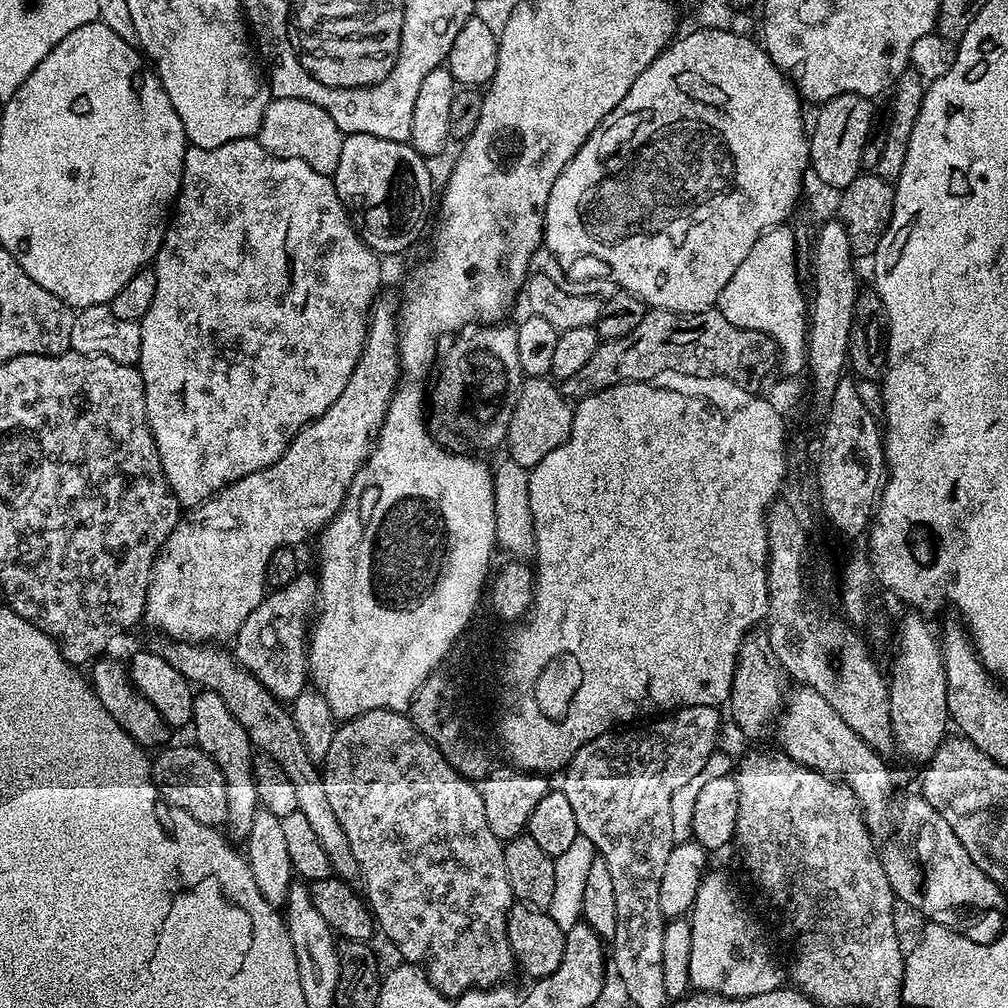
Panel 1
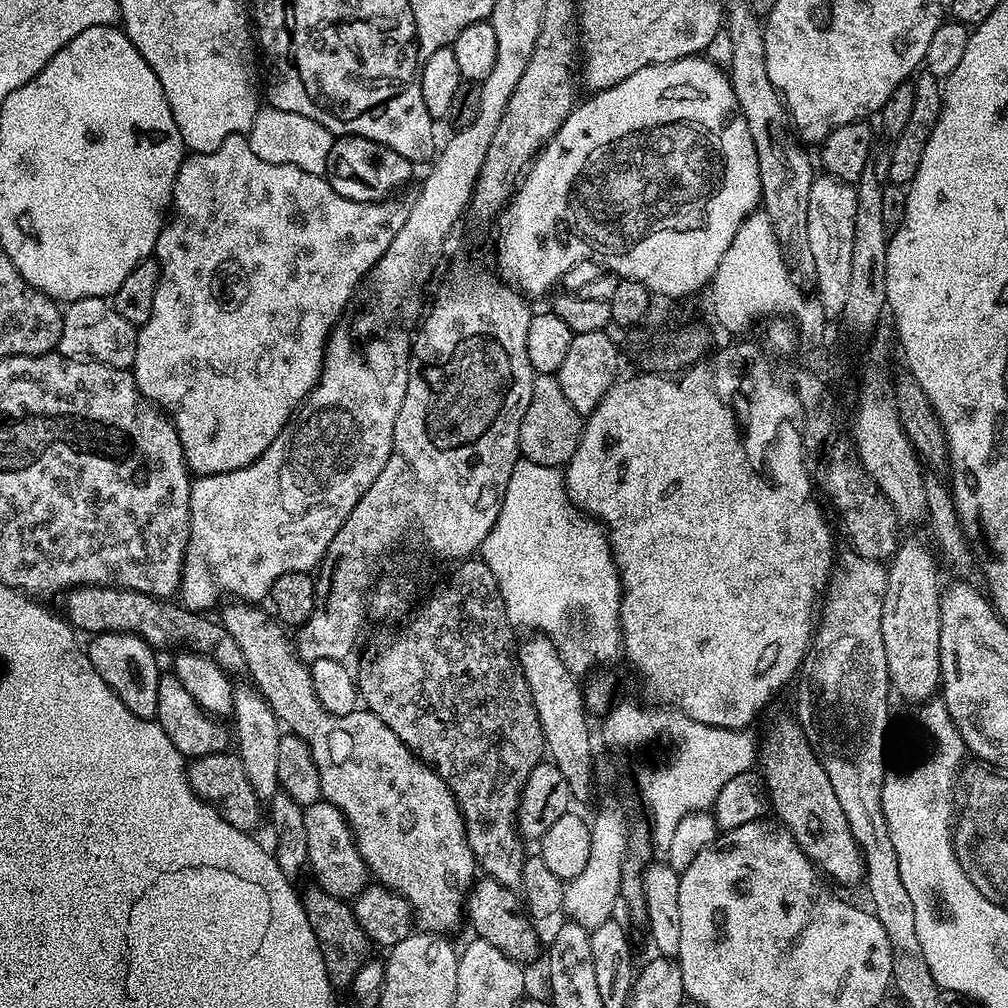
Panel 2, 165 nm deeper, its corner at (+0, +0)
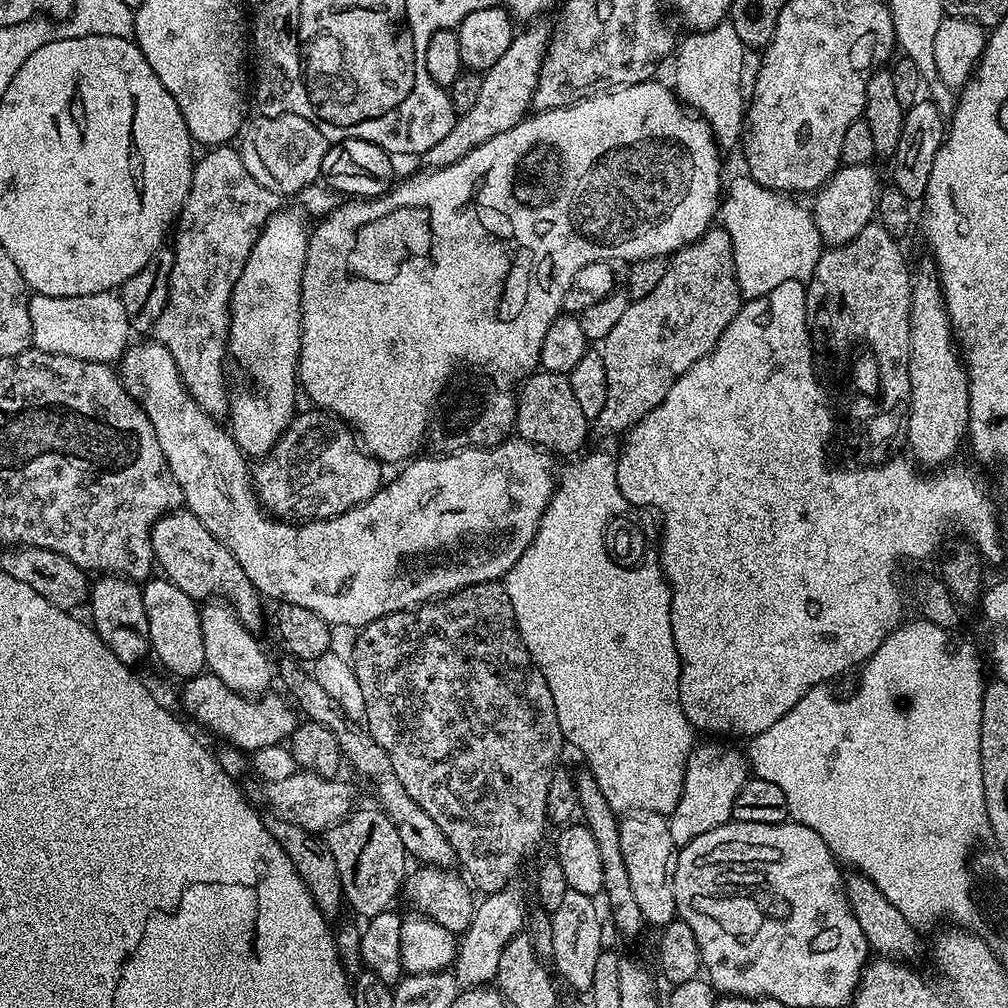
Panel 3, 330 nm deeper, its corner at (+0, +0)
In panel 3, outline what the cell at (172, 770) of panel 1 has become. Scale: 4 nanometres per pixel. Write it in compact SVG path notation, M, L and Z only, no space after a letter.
M297 770L290 778L274 780L263 785L264 800L269 804L271 815L282 818L286 822L294 822L294 826L302 826L308 832L317 834L333 828L342 822L352 811L356 796L344 778L329 778L313 772Z

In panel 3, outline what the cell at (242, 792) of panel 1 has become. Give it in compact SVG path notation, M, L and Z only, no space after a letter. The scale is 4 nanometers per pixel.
M149 578L142 584L142 606L146 606L146 622L150 626L148 643L151 655L157 656L160 659L161 666L166 671L180 676L179 678L199 676L201 672L207 669L208 663L206 662L206 646L202 646L200 608L197 601L191 600L186 594L182 594L182 590L178 590L178 586L174 586L174 582L170 582L167 578L156 579Z

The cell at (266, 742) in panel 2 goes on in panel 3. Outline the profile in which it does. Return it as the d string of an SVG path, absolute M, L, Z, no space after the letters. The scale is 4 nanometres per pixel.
M208 602L200 608L200 626L202 628L202 646L206 646L207 671L212 672L230 690L243 696L257 697L267 693L274 684L274 664L268 661L264 648L259 644L257 633L249 632L236 617L236 611L223 602Z

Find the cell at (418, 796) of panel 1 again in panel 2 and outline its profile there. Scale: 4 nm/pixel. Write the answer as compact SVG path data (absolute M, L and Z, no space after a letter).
M228 602L219 609L219 623L224 625L224 628L230 634L230 638L234 638L234 642L238 642L238 650L242 650L242 658L247 675L252 675L251 683L254 685L257 692L264 697L264 700L274 710L277 720L291 735L302 738L302 742L306 742L306 746L310 746L310 754L314 754L314 766L318 766L318 778L322 782L322 797L329 800L334 806L338 806L338 810L348 820L348 824L352 827L352 836L356 839L358 850L362 854L362 858L366 862L369 873L379 883L385 884L390 890L394 890L402 898L406 898L406 902L412 908L412 914L415 923L419 925L425 932L439 932L441 934L451 933L451 928L456 928L465 919L465 903L468 894L472 889L472 885L478 879L478 863L476 855L472 853L468 835L466 834L466 826L464 819L460 813L458 802L454 798L454 794L450 790L450 786L446 786L446 782L440 777L423 760L419 760L404 745L402 738L398 738L398 734L394 734L394 730L390 730L390 726L386 726L386 722L382 722L382 718L378 718L374 713L367 710L357 710L350 714L330 714L330 710L326 710L326 706L322 706L322 702L318 702L318 694L314 694L314 684L310 678L310 667L305 661L301 660L300 655L296 652L296 645L293 637L286 633L285 625L281 624L276 619L271 611L263 612L263 607L257 606L252 602Z

